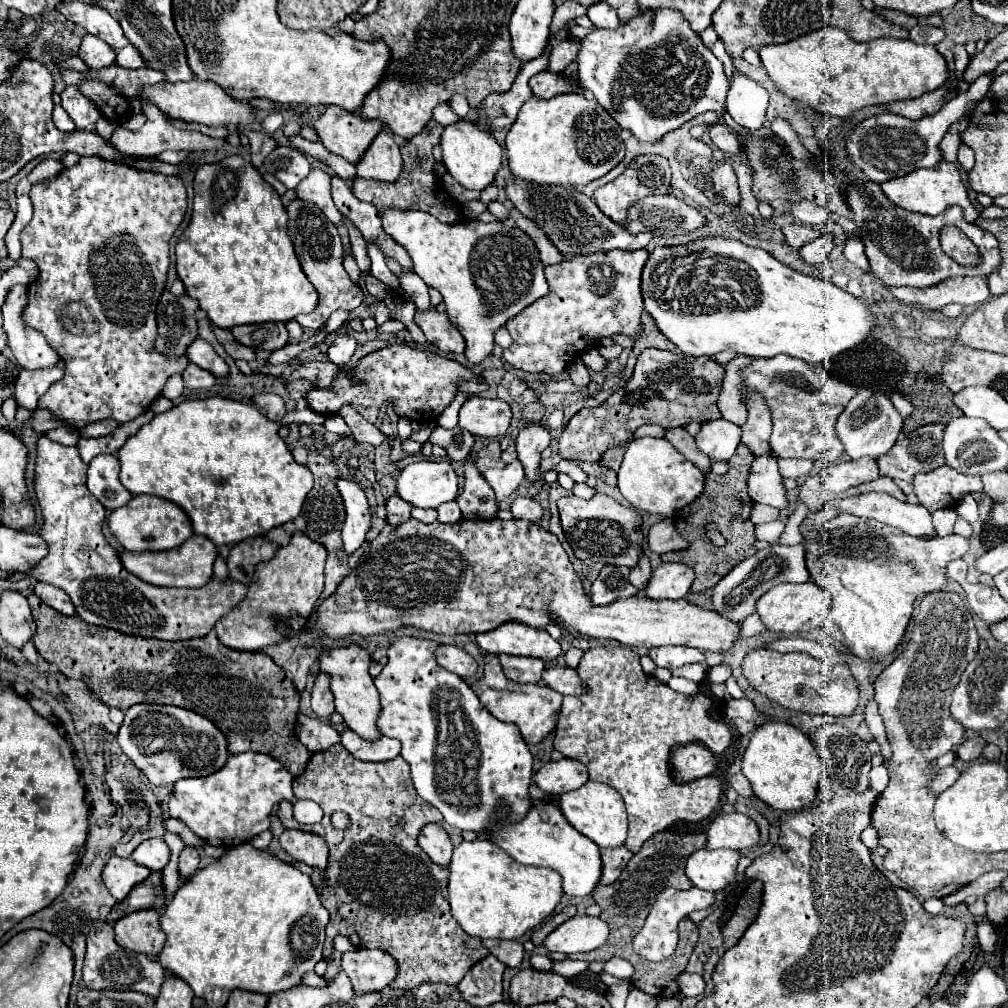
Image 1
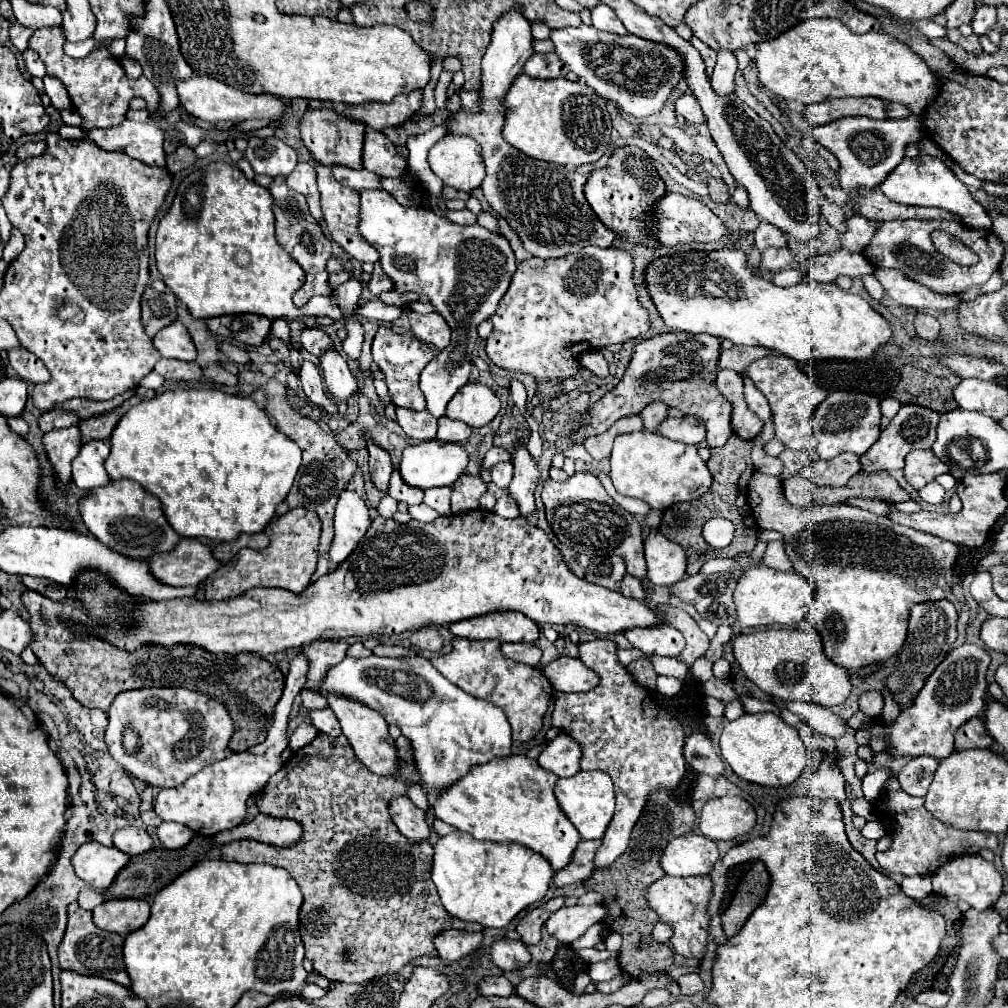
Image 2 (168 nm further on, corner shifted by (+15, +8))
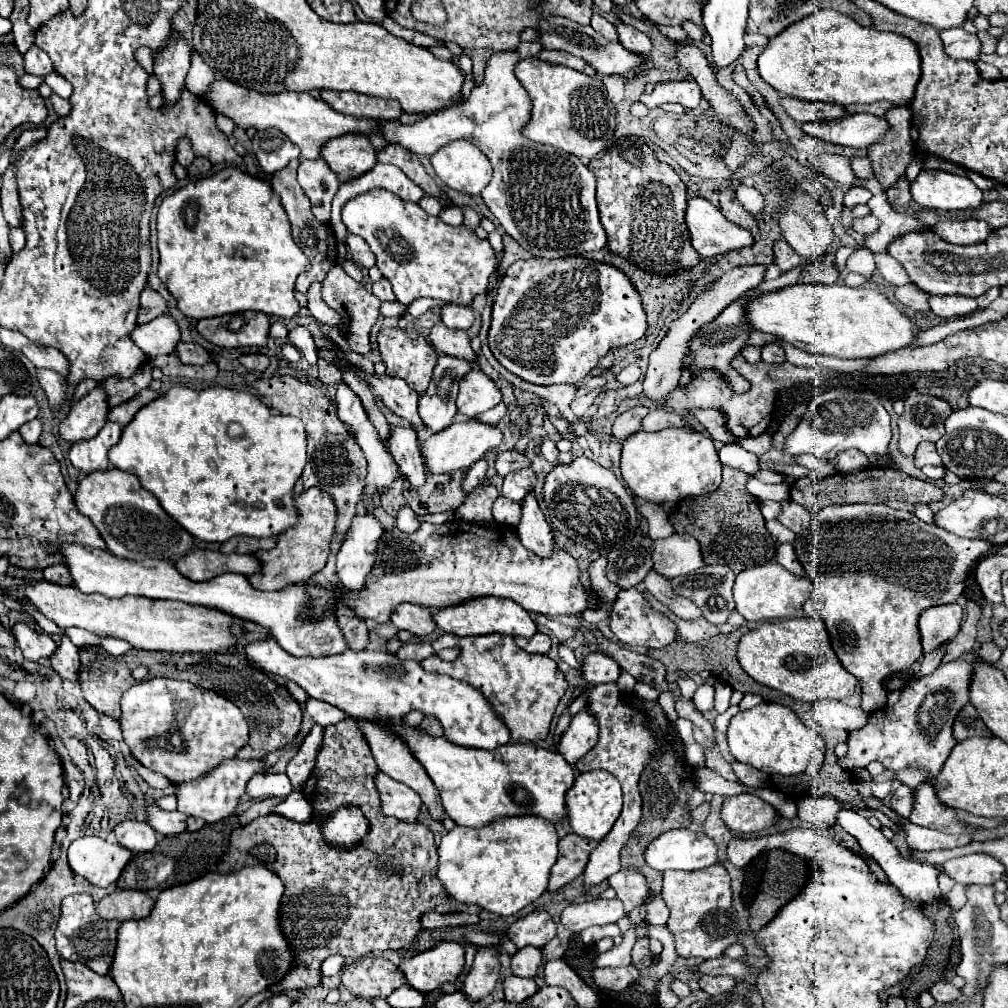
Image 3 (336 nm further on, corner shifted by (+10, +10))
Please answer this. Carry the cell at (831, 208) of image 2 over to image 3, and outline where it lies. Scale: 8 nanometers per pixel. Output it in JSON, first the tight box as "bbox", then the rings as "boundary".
{"bbox":[852,214,878,234],"boundary":[[[868,214],[864,220],[854,220],[852,228],[860,234],[872,234],[878,230],[878,218],[874,214]]]}

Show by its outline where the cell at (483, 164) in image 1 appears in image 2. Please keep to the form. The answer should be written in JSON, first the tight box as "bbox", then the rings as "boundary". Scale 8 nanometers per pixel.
{"bbox":[429,134,485,192],"boundary":[[[445,134],[429,150],[431,170],[457,190],[471,192],[485,178],[481,146],[465,134]]]}

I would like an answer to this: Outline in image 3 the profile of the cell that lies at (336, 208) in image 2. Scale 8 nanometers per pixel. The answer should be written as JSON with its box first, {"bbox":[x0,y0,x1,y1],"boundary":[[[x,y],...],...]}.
{"bbox":[346,234,376,270],"boundary":[[[348,234],[346,244],[348,244],[348,250],[350,250],[352,260],[354,260],[360,268],[366,268],[366,270],[368,270],[368,268],[372,268],[372,266],[376,264],[376,256],[372,254],[370,246],[368,246],[362,238]]]}

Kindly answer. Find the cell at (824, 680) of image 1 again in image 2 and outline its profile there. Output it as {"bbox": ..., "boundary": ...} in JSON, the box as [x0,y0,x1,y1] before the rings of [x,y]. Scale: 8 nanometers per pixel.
{"bbox":[733,630,851,708],"boundary":[[[763,630],[747,636],[739,634],[733,642],[733,656],[753,684],[765,694],[777,696],[785,702],[801,700],[831,708],[843,704],[851,694],[847,670],[825,656],[821,638],[815,630]]]}

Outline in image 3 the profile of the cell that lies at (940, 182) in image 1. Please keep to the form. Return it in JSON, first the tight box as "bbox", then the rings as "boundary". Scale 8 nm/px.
{"bbox":[912,170,982,210],"boundary":[[[922,170],[912,184],[912,198],[928,210],[974,210],[982,204],[982,190],[966,176]]]}

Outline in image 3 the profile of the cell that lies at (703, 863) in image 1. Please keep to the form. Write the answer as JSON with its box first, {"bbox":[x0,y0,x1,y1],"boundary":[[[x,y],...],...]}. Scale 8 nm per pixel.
{"bbox":[644,828,716,872],"boundary":[[[688,828],[668,830],[646,846],[644,860],[660,872],[700,870],[716,862],[716,844],[704,832],[692,832]]]}

